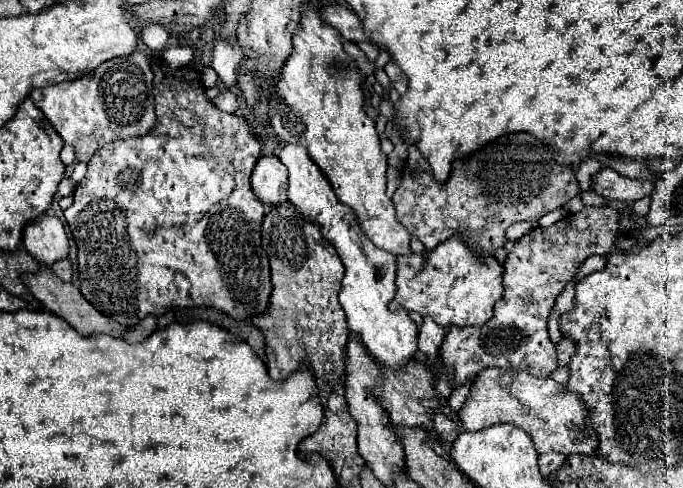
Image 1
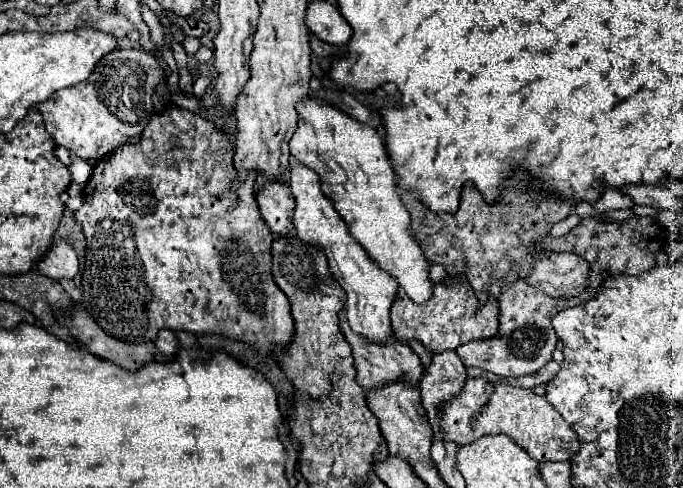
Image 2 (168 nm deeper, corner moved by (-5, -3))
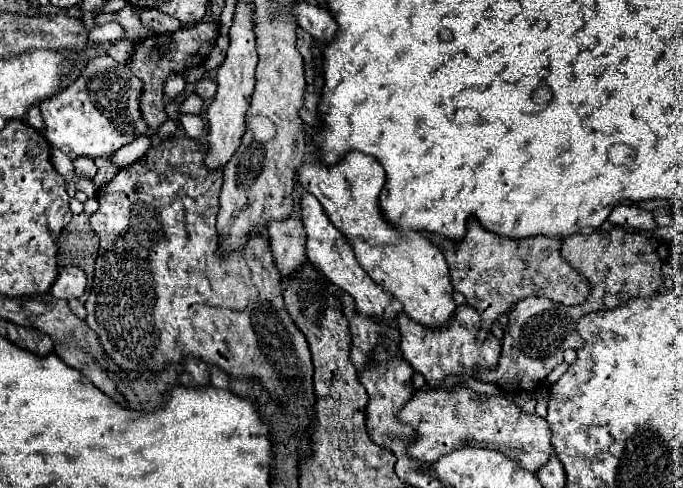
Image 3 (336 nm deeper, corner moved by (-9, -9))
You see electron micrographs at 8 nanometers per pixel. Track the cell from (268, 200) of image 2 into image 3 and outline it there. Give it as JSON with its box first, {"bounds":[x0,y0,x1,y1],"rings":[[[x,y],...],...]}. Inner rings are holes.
{"bounds":[267,217,305,275],"rings":[[[287,217],[283,221],[267,223],[267,233],[271,241],[271,251],[275,257],[275,265],[281,275],[295,273],[297,267],[303,265],[305,257],[305,229],[301,219]]]}

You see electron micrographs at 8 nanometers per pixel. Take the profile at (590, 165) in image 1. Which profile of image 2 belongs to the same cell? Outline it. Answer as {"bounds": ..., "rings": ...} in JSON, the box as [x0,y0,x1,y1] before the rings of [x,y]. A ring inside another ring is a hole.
{"bounds":[593,189,633,213],"rings":[[[605,189],[603,197],[599,201],[595,201],[593,207],[599,213],[607,213],[607,211],[617,211],[617,209],[631,209],[633,201],[621,189]]]}

